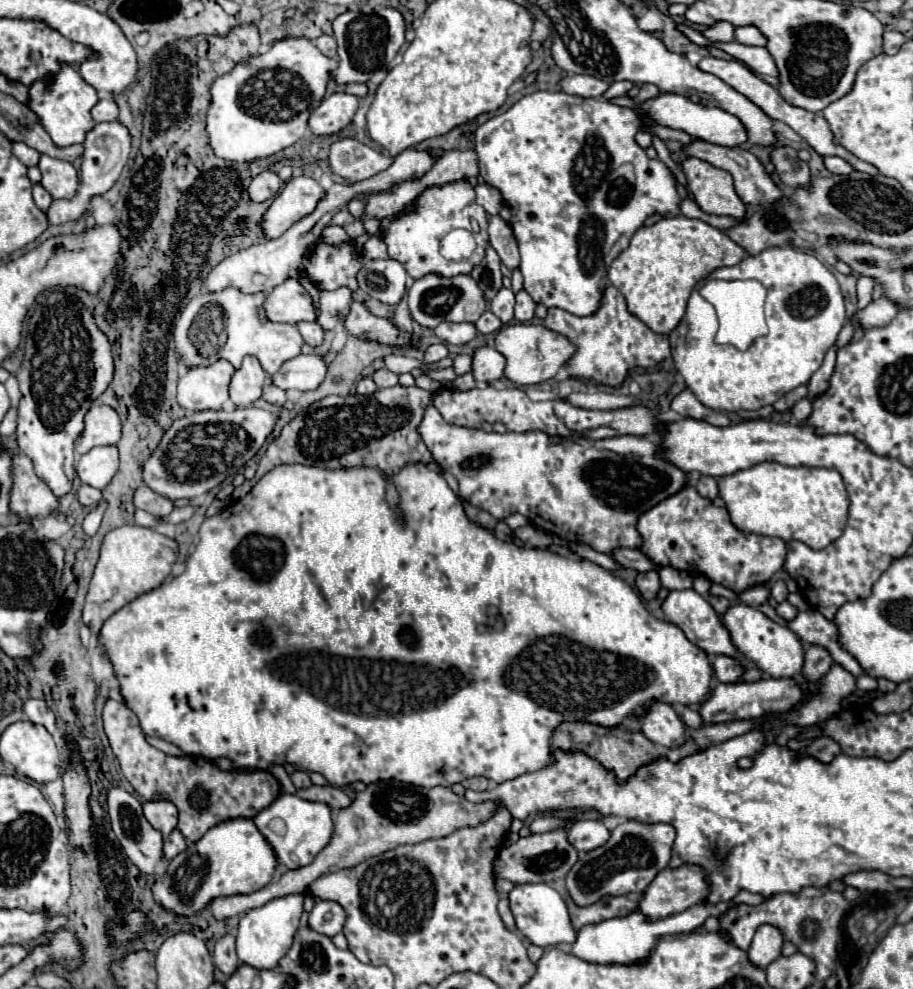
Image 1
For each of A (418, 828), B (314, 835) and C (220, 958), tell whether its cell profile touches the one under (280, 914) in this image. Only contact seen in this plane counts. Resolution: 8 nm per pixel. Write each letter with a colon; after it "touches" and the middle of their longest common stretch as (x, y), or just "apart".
A: touches (268, 902)
B: apart
C: touches (235, 948)

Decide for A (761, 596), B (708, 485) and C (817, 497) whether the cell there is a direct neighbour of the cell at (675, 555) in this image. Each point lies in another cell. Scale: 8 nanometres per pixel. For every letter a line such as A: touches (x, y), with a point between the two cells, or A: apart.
A: touches (754, 585)
B: touches (701, 495)
C: touches (751, 531)

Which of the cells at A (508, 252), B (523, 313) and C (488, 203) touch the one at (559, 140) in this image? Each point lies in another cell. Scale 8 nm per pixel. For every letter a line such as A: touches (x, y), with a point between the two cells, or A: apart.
A: touches (516, 243)
B: touches (530, 296)
C: touches (496, 189)

